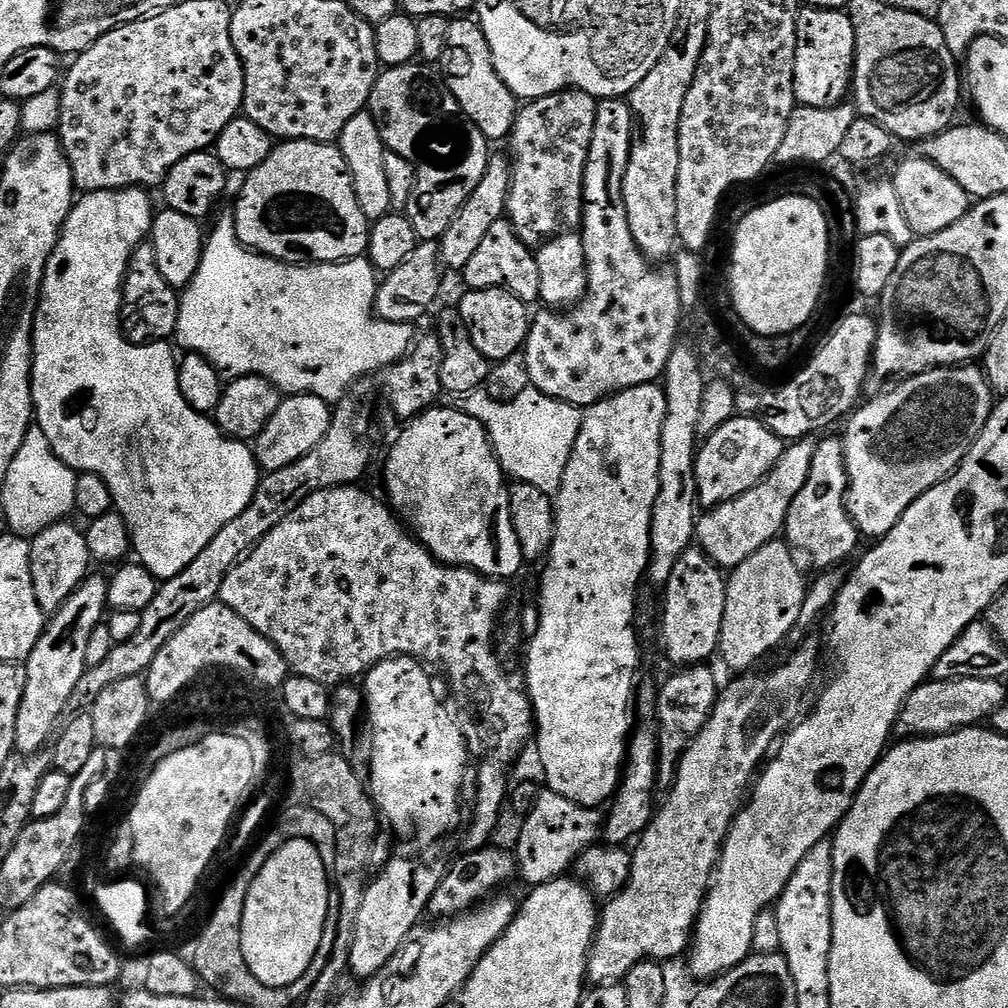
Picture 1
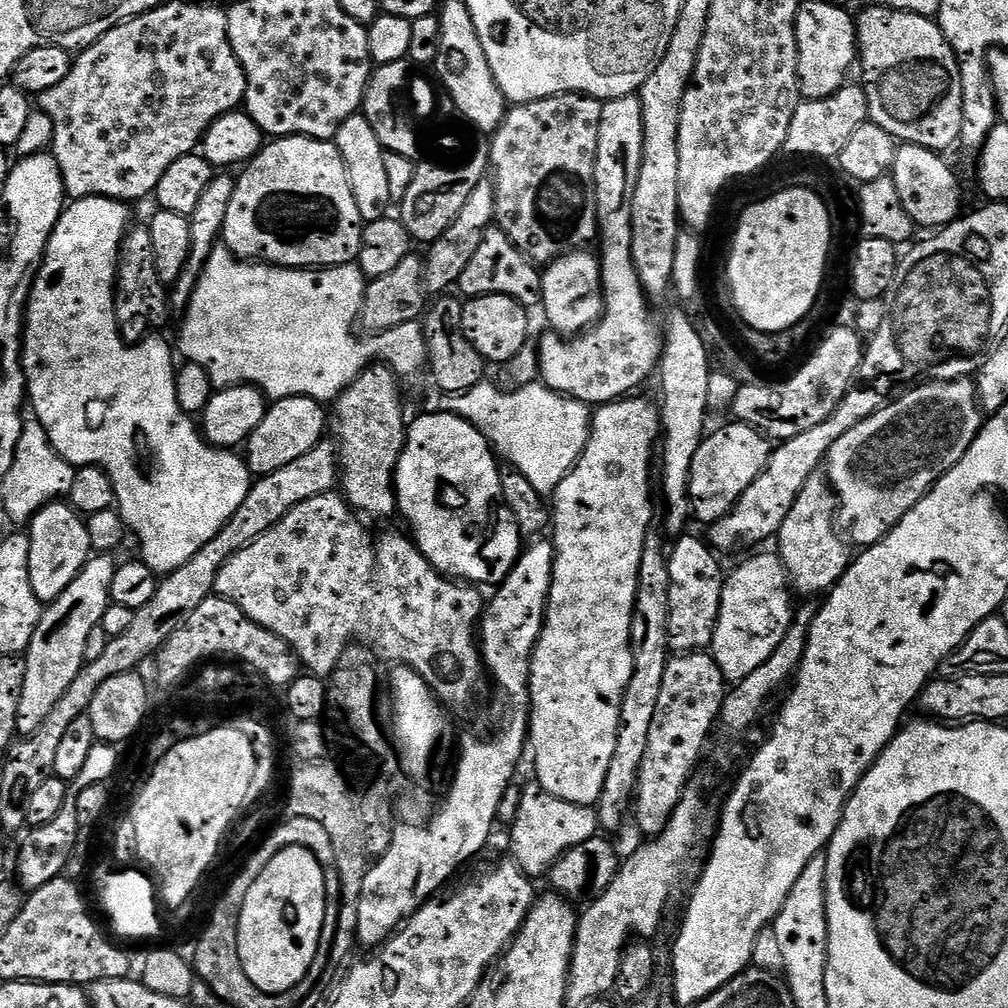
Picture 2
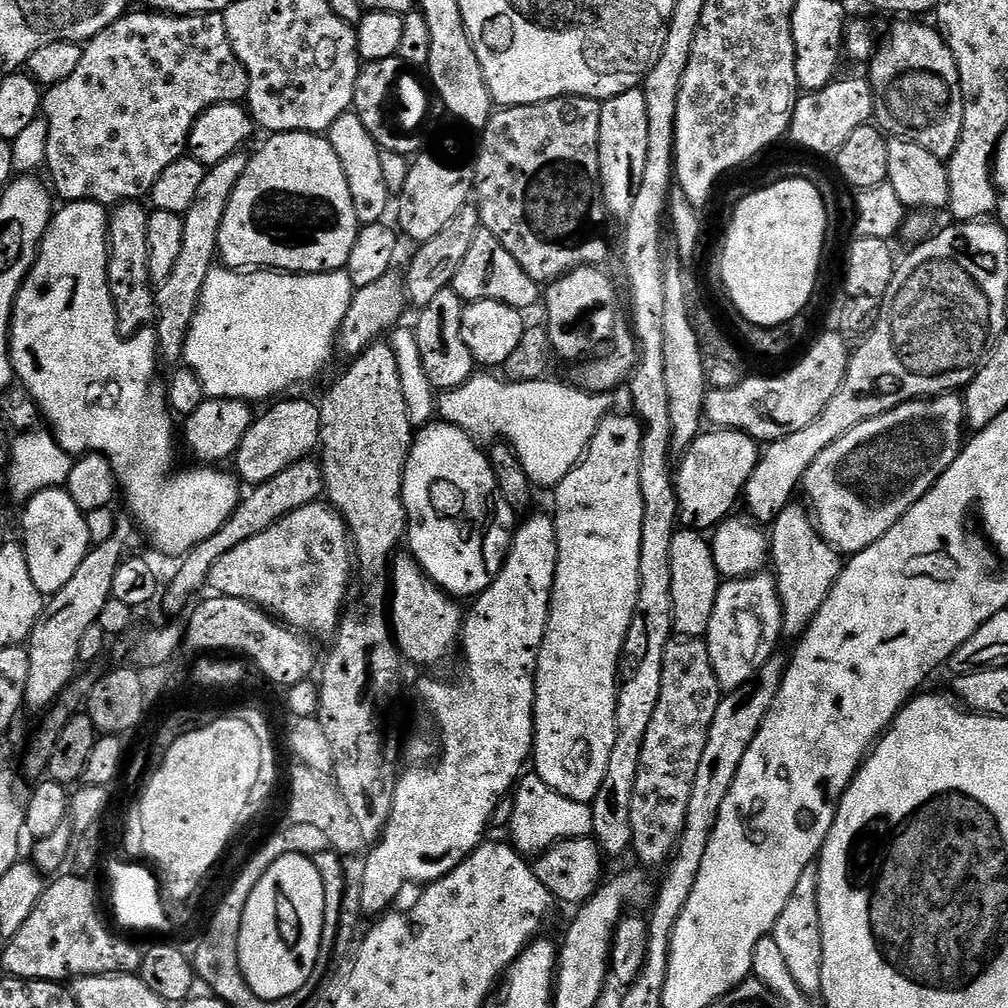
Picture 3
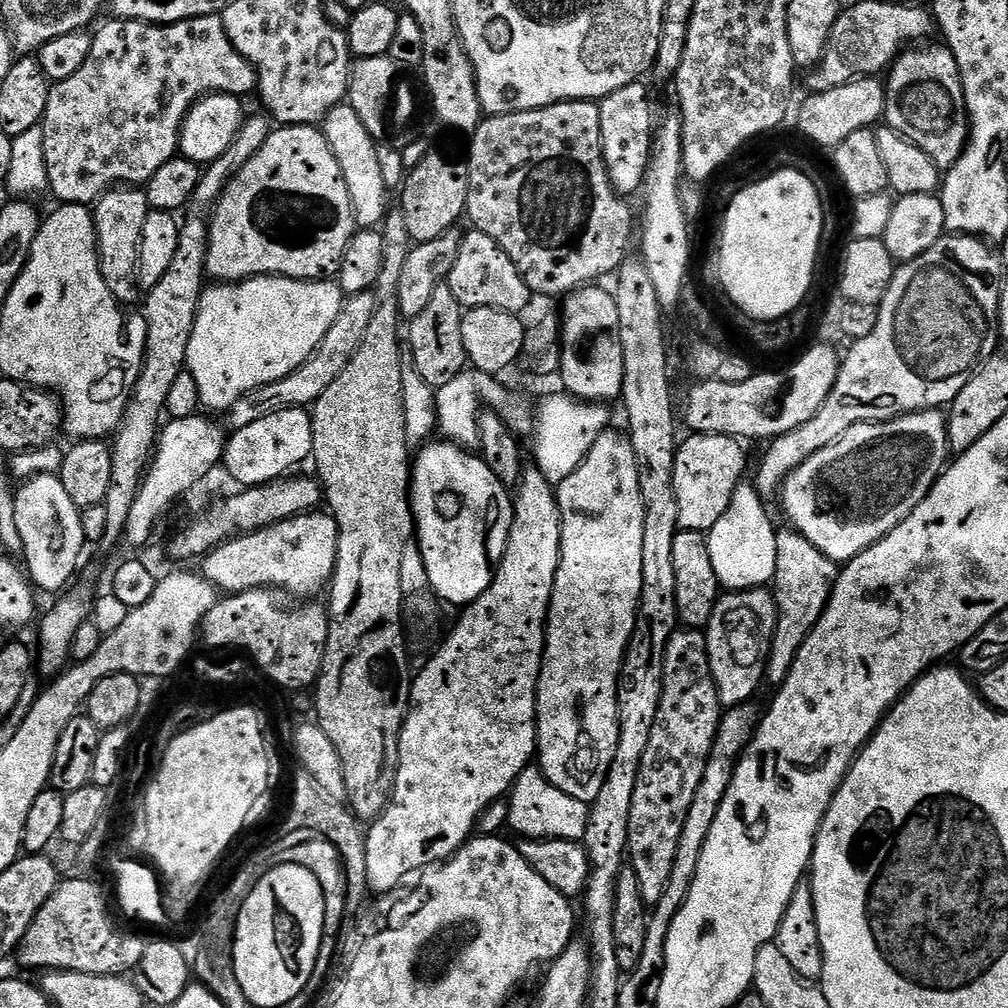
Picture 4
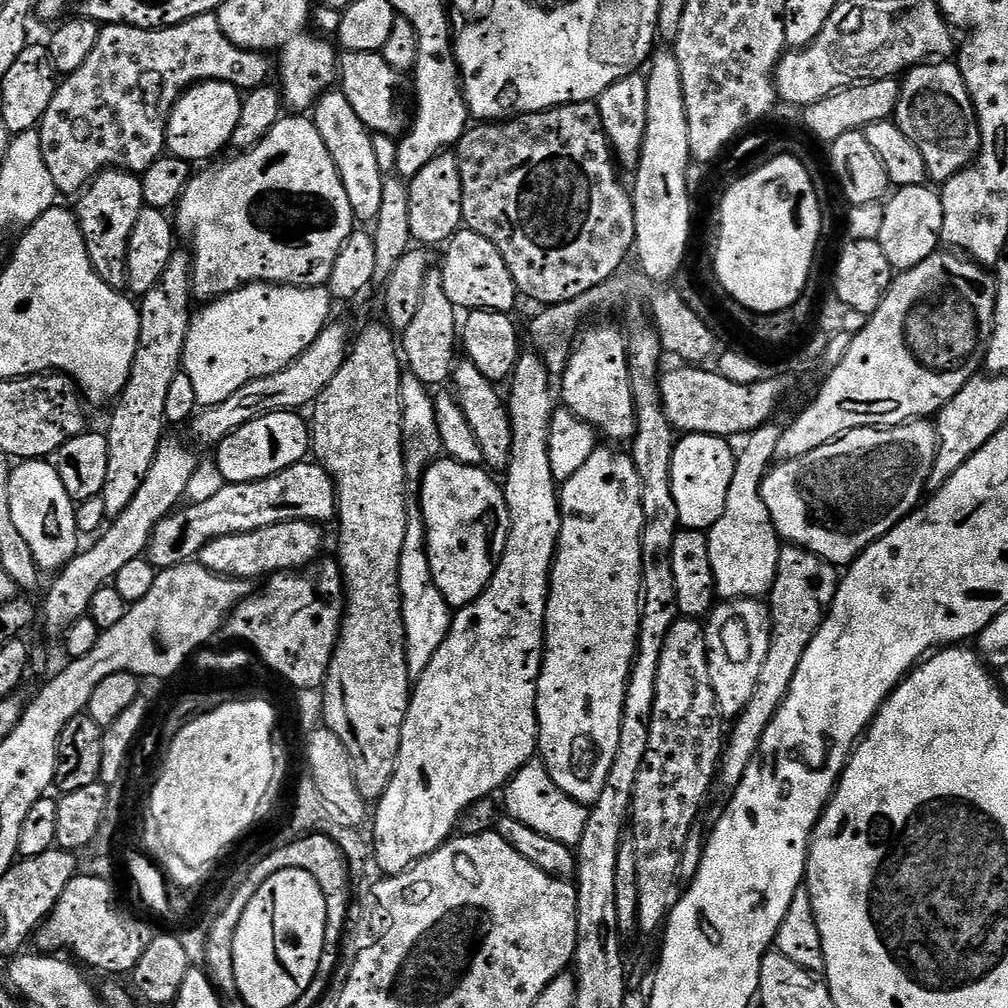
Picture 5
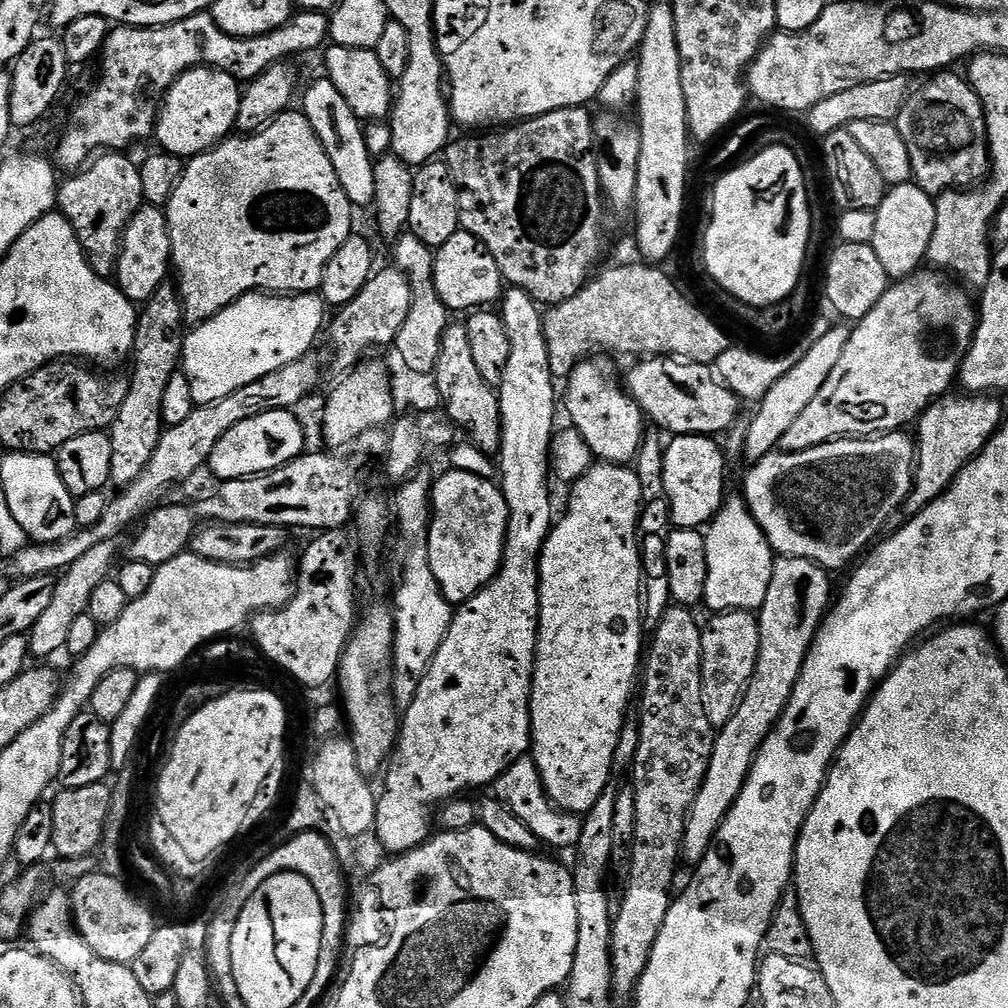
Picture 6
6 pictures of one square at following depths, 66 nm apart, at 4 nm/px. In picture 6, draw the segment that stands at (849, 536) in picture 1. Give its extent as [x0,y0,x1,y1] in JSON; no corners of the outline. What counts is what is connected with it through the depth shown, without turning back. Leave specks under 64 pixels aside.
[682,556,834,866]

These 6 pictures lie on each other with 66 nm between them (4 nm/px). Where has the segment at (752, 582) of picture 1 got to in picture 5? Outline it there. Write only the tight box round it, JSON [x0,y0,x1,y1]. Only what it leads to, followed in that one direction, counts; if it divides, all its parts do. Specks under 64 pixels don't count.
[704,598,772,718]

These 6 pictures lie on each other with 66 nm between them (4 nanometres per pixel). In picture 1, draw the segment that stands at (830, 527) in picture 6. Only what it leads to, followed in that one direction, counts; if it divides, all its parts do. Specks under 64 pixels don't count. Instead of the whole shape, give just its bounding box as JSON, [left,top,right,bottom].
[842,363,994,538]

